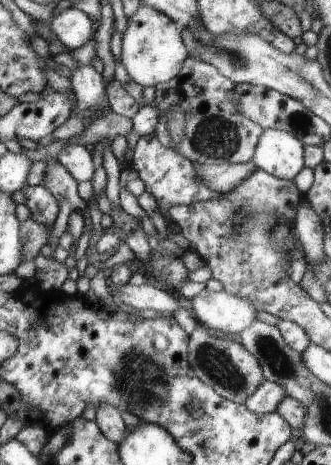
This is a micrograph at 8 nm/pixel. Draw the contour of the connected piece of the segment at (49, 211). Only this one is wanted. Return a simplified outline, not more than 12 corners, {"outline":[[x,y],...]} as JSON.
{"outline":[[42,185],[21,191],[30,218],[52,228],[60,213],[58,201]]}

